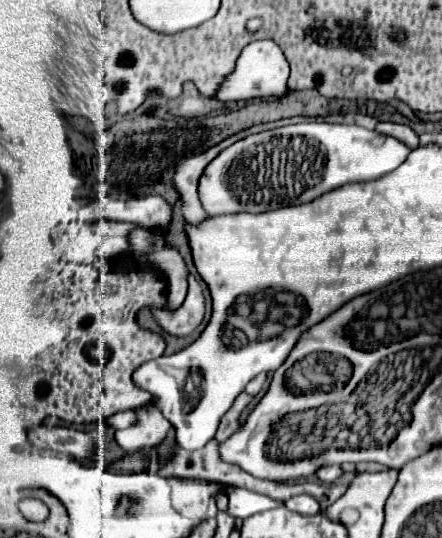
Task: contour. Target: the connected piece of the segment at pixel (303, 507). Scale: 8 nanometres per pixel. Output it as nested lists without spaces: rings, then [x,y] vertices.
[[[301,494],[301,496],[295,496],[291,500],[285,502],[285,506],[293,512],[299,512],[299,514],[317,514],[321,508],[319,508],[319,502],[313,498],[313,496],[307,496],[307,494]]]

